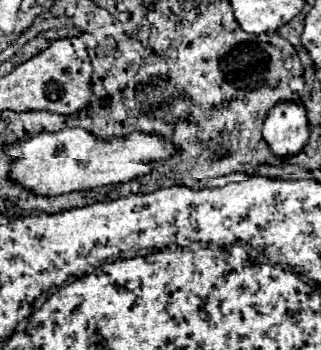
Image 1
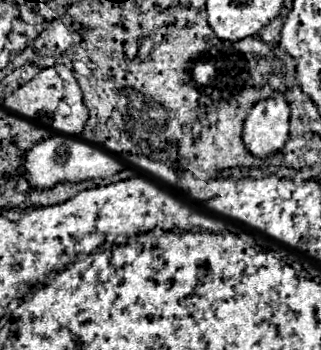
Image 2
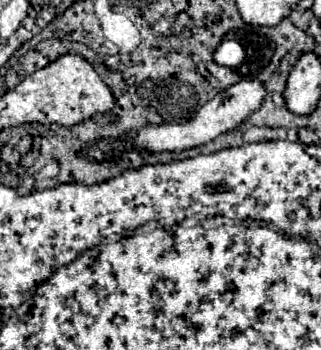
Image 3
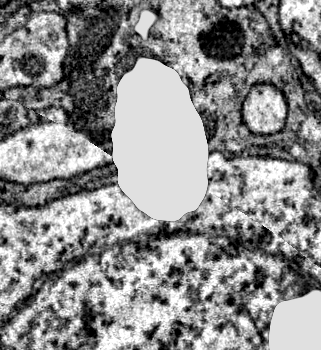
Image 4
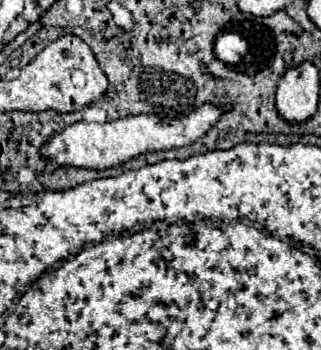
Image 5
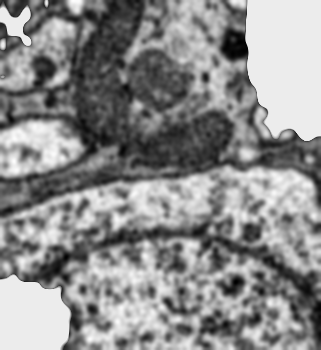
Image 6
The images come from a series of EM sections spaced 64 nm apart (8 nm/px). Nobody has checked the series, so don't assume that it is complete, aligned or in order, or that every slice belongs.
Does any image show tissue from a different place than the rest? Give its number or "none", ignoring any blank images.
none

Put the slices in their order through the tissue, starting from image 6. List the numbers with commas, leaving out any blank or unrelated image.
6, 4, 1, 2, 5, 3

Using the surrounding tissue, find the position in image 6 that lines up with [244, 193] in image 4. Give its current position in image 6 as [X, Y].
[257, 198]

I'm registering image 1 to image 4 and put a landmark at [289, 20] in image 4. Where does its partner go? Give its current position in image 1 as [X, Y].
[308, 46]

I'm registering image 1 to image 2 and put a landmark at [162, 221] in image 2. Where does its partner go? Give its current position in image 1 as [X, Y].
[177, 233]

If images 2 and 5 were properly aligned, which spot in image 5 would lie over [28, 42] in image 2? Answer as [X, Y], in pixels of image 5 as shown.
[39, 12]

